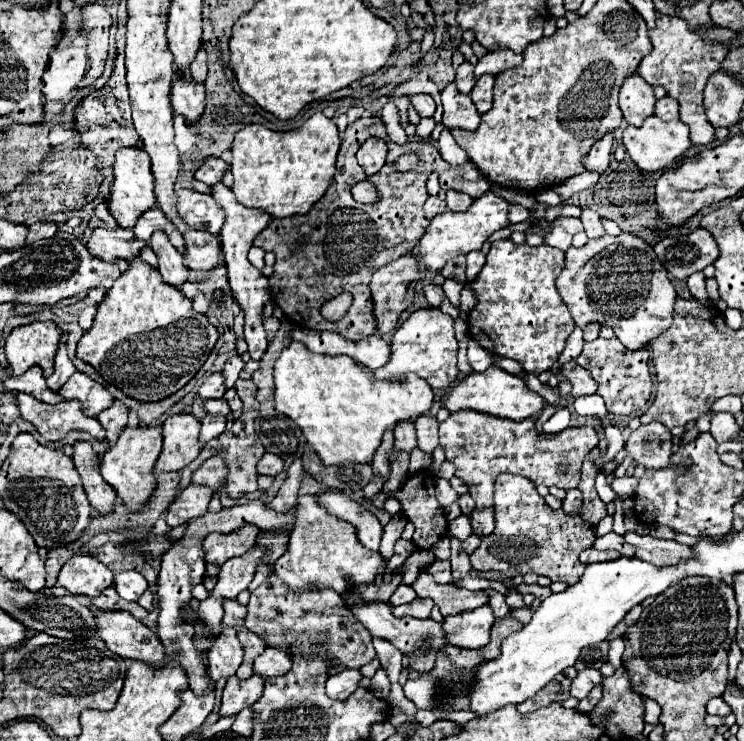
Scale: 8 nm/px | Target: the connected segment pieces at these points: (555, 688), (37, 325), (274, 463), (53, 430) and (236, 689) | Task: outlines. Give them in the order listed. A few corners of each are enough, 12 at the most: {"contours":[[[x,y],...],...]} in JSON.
{"contours":[[[566,668],[538,696],[518,704],[528,714],[570,696],[576,670]],[[54,322],[18,326],[6,338],[12,374],[40,366],[48,378],[60,332]],[[270,452],[258,462],[258,474],[278,476],[282,460]],[[16,396],[22,418],[46,442],[58,442],[72,430],[96,440],[106,438],[98,420],[82,416],[78,400],[42,404]],[[232,676],[222,694],[220,716],[250,708],[264,690],[264,678]]]}

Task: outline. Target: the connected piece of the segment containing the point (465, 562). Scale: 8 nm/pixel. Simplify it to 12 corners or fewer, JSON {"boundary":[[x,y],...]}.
{"boundary":[[452,538],[452,584],[468,576],[468,554]]}

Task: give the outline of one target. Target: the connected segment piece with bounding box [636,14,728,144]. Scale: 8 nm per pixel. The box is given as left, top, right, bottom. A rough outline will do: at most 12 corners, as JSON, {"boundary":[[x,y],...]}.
{"boundary":[[658,14],[636,72],[680,102],[694,144],[710,144],[702,92],[728,48]]}

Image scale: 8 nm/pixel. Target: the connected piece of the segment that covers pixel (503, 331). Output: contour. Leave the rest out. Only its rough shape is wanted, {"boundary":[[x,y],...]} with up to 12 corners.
{"boundary":[[492,242],[468,334],[542,374],[574,320],[564,252]]}

